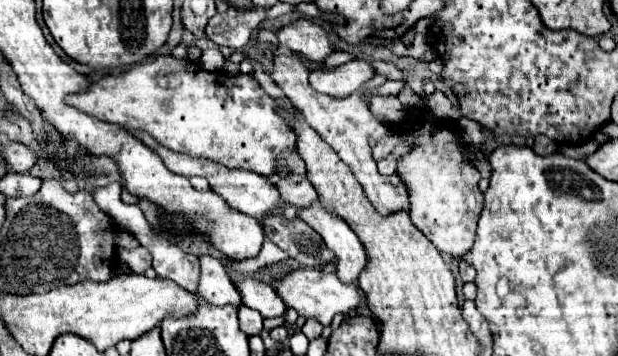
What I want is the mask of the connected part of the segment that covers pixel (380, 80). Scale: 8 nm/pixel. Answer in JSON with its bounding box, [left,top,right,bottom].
[272,46,410,214]

